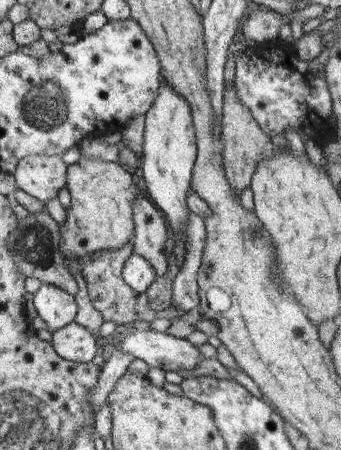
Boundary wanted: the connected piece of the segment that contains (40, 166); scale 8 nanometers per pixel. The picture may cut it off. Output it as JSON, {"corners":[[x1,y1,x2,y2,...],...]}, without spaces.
{"corners":[[26,156,17,163,17,187,48,203,67,185,67,165,60,156]]}

